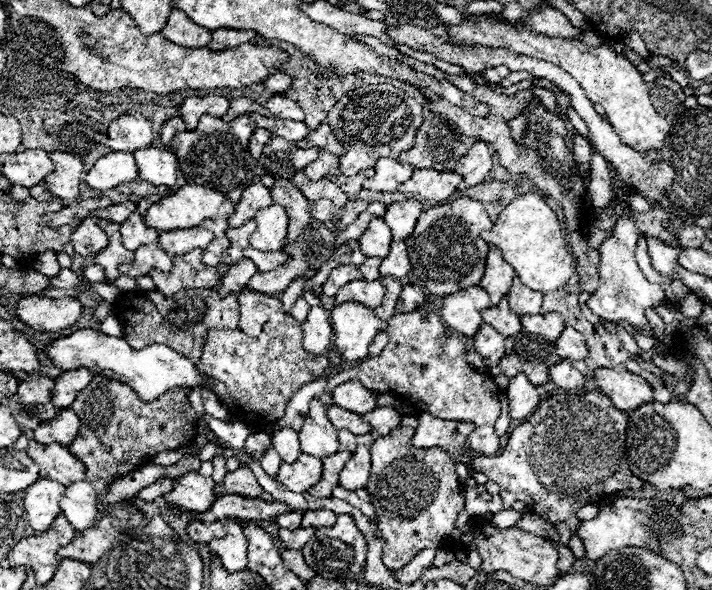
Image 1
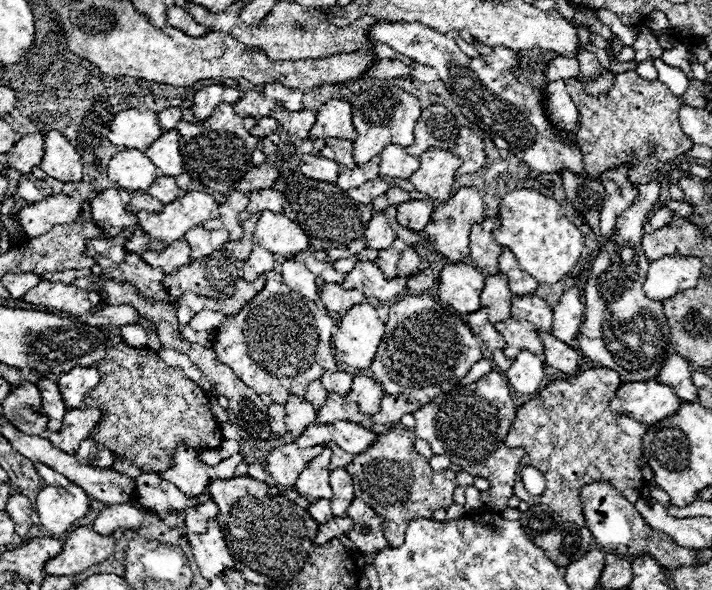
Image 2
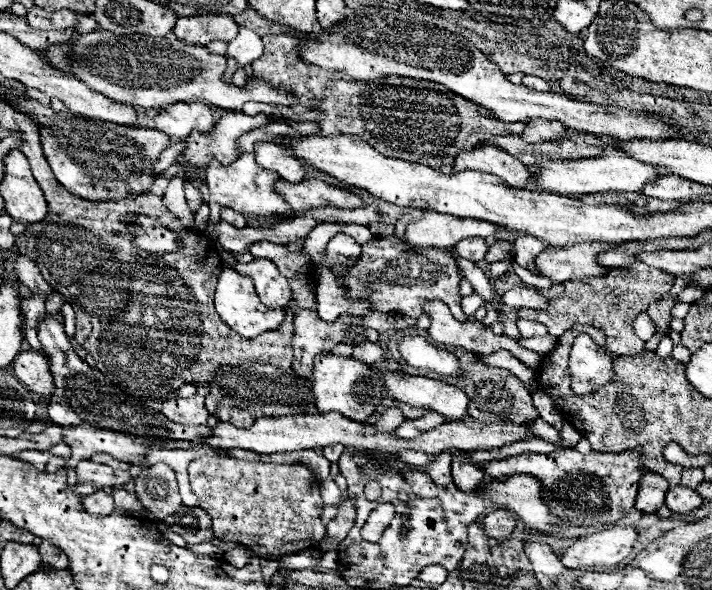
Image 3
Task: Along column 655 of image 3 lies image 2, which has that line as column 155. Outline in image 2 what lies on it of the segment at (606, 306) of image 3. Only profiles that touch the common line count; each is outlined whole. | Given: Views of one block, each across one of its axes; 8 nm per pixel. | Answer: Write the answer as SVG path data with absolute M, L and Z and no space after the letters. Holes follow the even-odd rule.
M128 253L120 266L116 266L116 262L112 262L110 258L96 256L94 260L102 268L102 274L106 274L108 278L132 284L140 294L144 294L146 298L152 298L154 302L168 302L170 300L168 290L162 286L164 272L152 270L152 266L148 266L140 258L140 254Z

